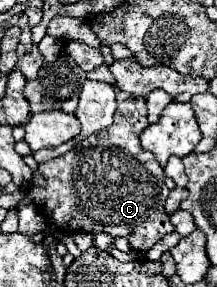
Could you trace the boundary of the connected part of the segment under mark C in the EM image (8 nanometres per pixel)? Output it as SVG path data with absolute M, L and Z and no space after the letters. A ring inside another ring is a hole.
M118 92L116 100L118 110L114 114L112 126L80 140L70 152L40 164L38 172L44 176L44 186L38 186L34 184L34 180L30 180L26 194L18 202L16 210L22 206L34 206L44 216L46 224L60 234L88 232L94 236L98 232L104 232L114 238L124 236L128 238L132 250L148 252L164 234L174 230L174 226L170 224L170 216L164 210L164 200L170 190L164 184L164 168L154 160L154 154L142 150L140 146L140 134L148 126L146 100L128 92Z

